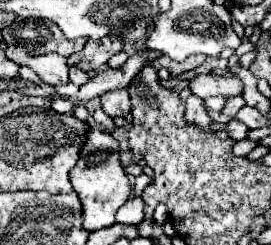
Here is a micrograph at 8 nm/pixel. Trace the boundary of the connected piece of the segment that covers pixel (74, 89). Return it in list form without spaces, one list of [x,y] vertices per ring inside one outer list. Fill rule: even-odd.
[[[142,49],[134,55],[128,57],[128,61],[120,67],[120,69],[106,69],[100,71],[96,77],[92,77],[88,83],[84,85],[74,85],[74,83],[64,83],[64,85],[56,85],[54,91],[58,97],[66,97],[66,99],[76,99],[76,101],[90,101],[92,97],[98,97],[106,91],[112,89],[120,89],[126,87],[146,63],[156,65],[156,59],[160,57],[160,51],[150,51],[150,49]]]

